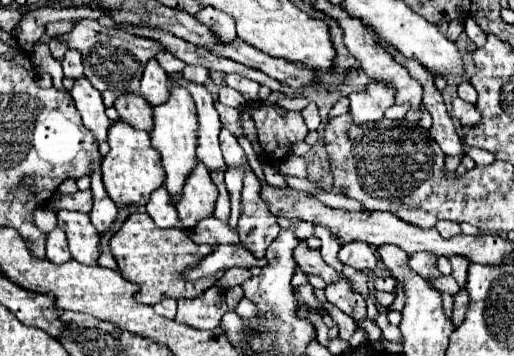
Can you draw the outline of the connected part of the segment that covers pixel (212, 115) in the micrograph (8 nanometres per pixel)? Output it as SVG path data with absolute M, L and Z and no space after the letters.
M178 79L178 83L182 87L186 87L196 103L196 111L198 111L198 147L196 147L196 155L200 157L200 161L208 167L208 171L226 171L226 163L222 159L222 151L220 151L220 143L218 143L218 133L220 133L220 119L218 113L214 109L214 99L208 93L206 87L188 83L184 79Z

